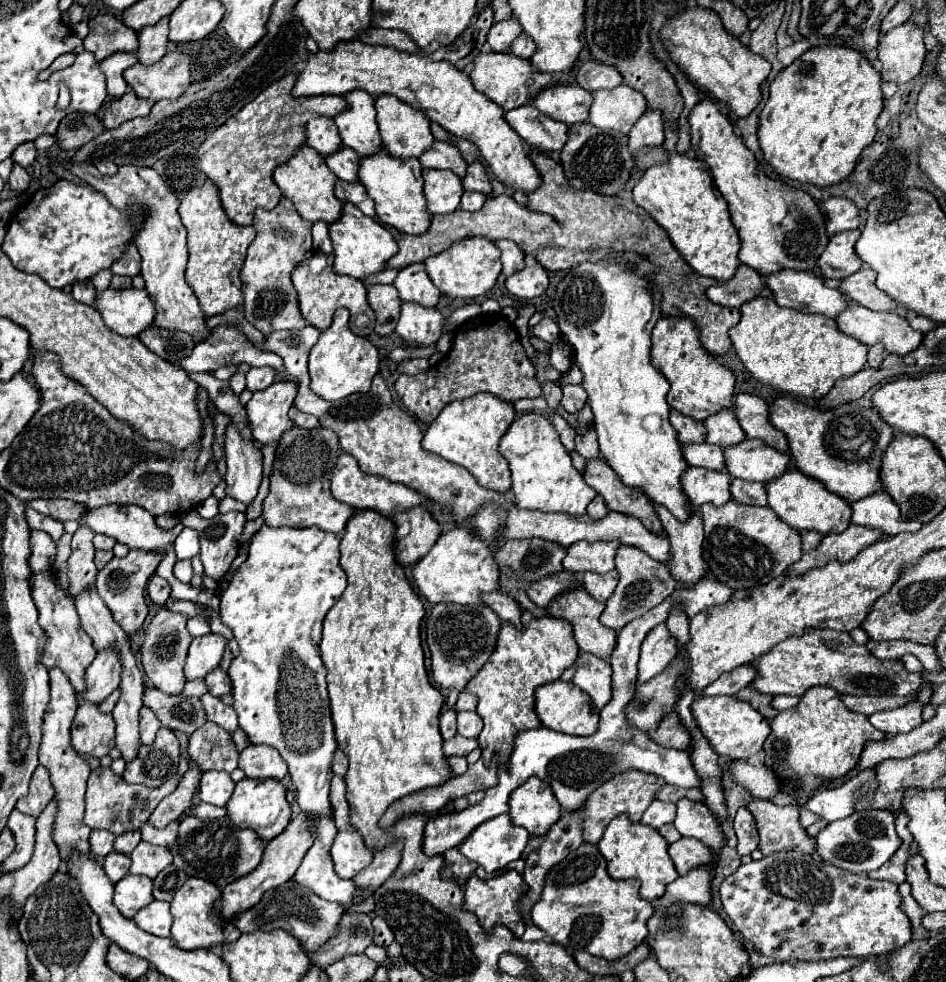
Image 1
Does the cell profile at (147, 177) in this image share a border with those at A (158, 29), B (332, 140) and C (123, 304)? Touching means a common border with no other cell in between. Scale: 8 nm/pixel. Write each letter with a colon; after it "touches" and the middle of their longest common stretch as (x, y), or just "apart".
A: apart
B: apart
C: touches (153, 303)

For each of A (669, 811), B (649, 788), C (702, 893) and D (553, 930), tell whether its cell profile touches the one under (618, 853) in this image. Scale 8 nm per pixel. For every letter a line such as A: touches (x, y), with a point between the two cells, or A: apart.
A: touches (648, 825)
B: touches (612, 819)
C: touches (665, 889)
D: touches (622, 879)

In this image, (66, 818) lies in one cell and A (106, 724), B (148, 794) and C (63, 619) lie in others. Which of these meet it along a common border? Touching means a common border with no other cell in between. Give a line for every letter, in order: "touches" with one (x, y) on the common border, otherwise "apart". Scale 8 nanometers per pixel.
A: touches (70, 733)
B: touches (84, 803)
C: touches (66, 676)

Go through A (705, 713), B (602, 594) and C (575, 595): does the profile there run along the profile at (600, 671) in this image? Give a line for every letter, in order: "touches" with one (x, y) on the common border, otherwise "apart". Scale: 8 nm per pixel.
A: apart
B: apart
C: touches (596, 655)

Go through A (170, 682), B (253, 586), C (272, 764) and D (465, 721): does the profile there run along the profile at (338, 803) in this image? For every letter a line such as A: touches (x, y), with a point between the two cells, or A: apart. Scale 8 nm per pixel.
A: apart
B: touches (331, 805)
C: apart
D: apart

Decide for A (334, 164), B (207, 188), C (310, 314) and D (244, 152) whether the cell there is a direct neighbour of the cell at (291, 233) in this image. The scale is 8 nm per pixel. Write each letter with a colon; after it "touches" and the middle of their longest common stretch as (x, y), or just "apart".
A: apart
B: touches (243, 263)
C: touches (296, 289)
D: touches (265, 209)

